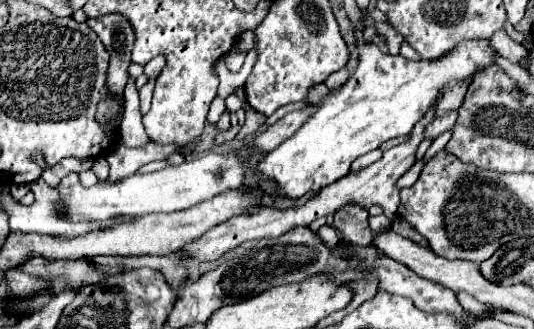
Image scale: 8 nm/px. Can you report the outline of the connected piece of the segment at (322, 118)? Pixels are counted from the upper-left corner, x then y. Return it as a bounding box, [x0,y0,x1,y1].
[242,21,494,209]

